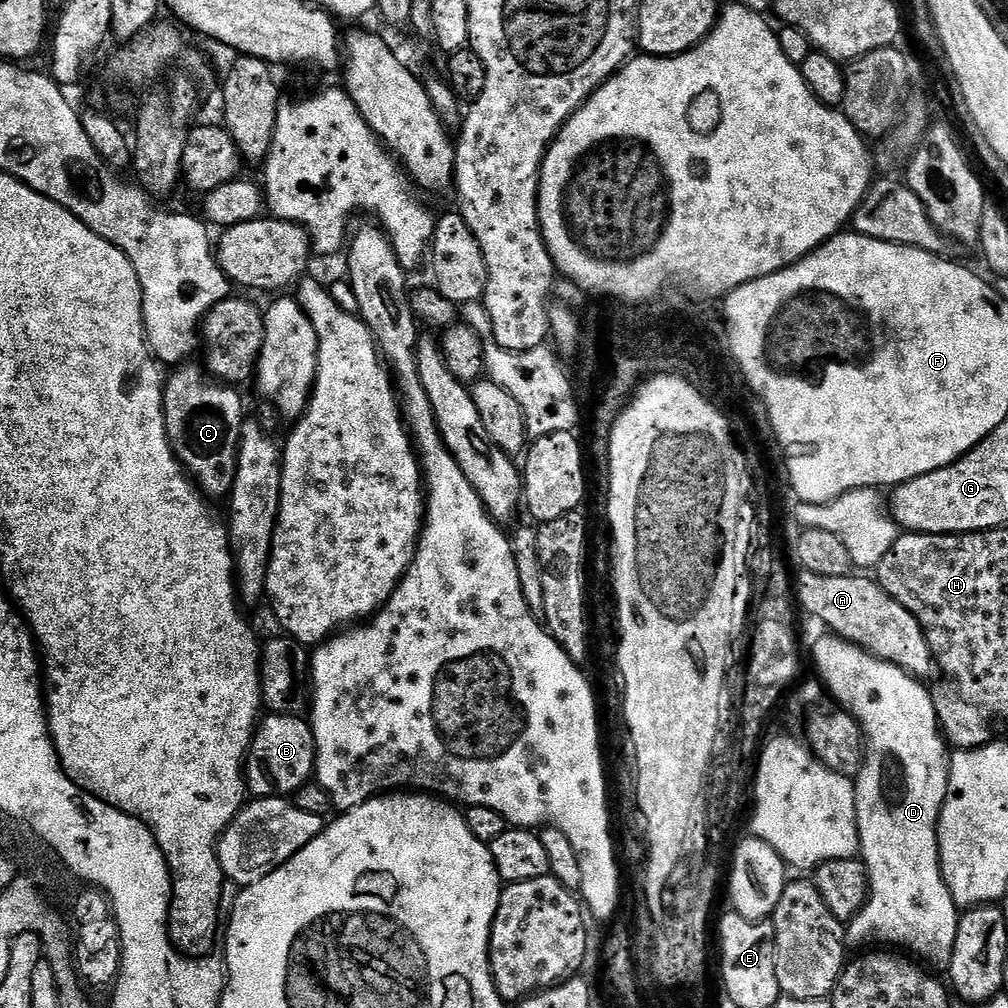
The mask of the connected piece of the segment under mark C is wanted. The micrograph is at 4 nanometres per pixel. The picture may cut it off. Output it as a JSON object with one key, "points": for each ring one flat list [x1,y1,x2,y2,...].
{"points":[[181,363,172,377,164,380,164,421,166,434,176,459,184,466,184,471,194,481,205,497,227,497,235,478,236,456,239,454,240,432,246,419,244,400,236,393,235,387,217,382,199,363]]}

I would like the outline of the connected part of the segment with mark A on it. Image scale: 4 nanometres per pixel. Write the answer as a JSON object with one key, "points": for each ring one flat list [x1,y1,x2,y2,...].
{"points":[[800,570,794,576,794,596,799,607,803,611,805,608,814,619,821,620,829,633,865,648,871,656,906,670,921,682,931,681,931,676,937,675,938,665,918,618,914,618,902,602,890,598,890,594,886,594,883,586,871,575,826,578,826,574]]}

